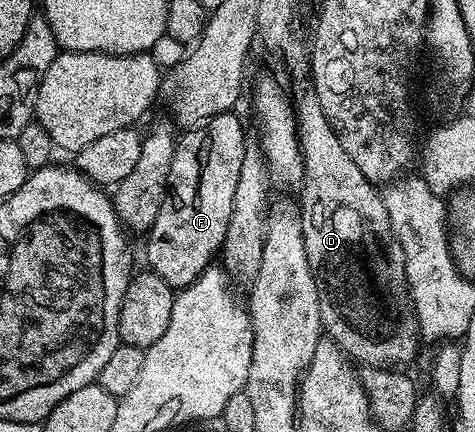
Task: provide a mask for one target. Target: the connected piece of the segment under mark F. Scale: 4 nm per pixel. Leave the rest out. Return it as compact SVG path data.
M235 111L223 112L198 128L187 129L179 137L174 162L170 166L168 196L154 226L146 234L148 240L147 267L158 274L174 290L190 286L217 259L224 247L226 226L234 206L234 190L238 187L238 174L242 170L242 154L246 147L244 128Z

